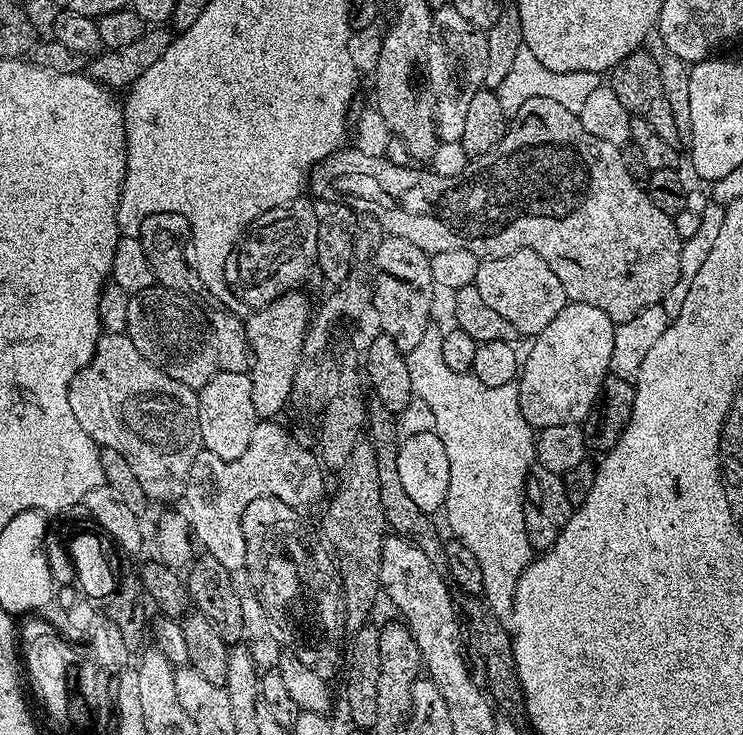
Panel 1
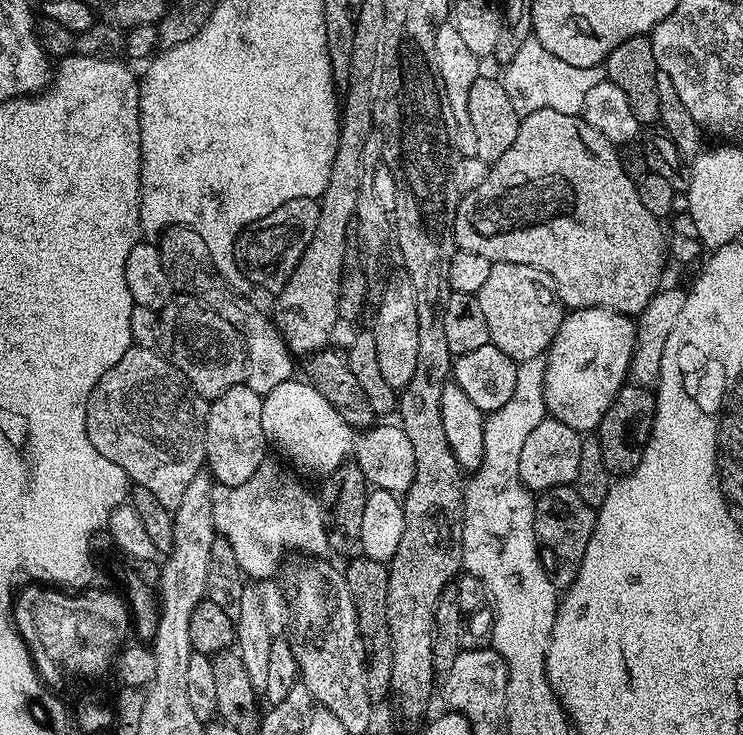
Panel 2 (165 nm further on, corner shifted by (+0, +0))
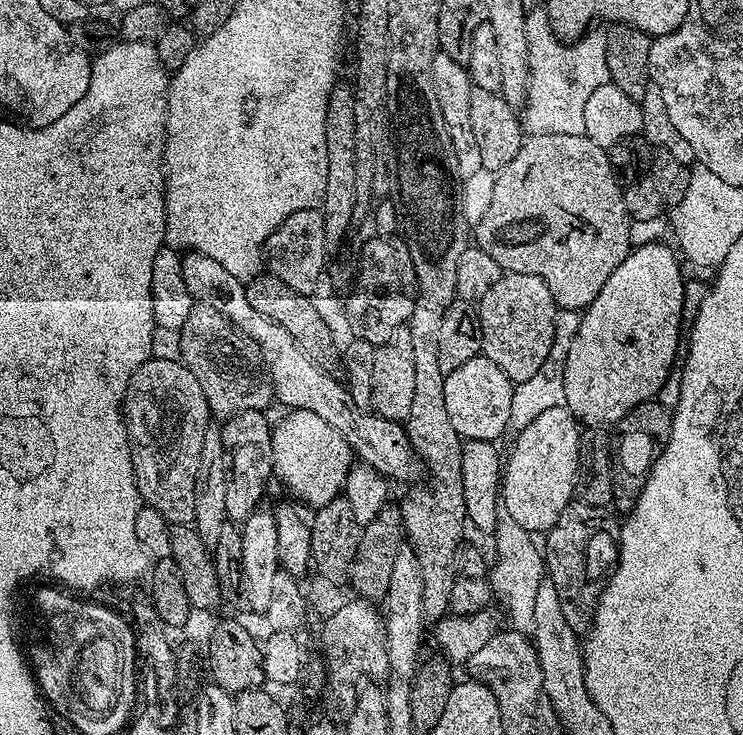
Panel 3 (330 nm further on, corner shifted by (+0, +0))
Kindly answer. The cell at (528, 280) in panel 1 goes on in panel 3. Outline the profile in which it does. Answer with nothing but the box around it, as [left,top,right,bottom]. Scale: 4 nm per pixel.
[478,272,556,385]

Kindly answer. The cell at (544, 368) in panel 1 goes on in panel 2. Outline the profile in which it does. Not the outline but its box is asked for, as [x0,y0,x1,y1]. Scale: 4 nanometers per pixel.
[544,308,637,434]

